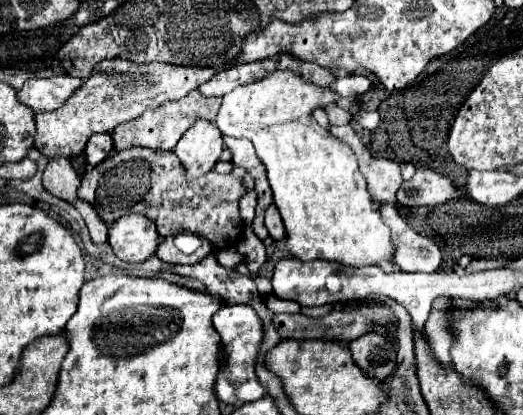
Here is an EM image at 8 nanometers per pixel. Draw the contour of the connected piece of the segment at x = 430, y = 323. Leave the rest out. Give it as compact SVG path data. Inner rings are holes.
M442 297L440 301L434 301L432 313L430 313L430 317L426 321L426 327L422 331L430 355L442 367L450 365L450 353L448 351L450 351L450 345L452 345L452 331L446 325L450 311L452 311L450 299Z

